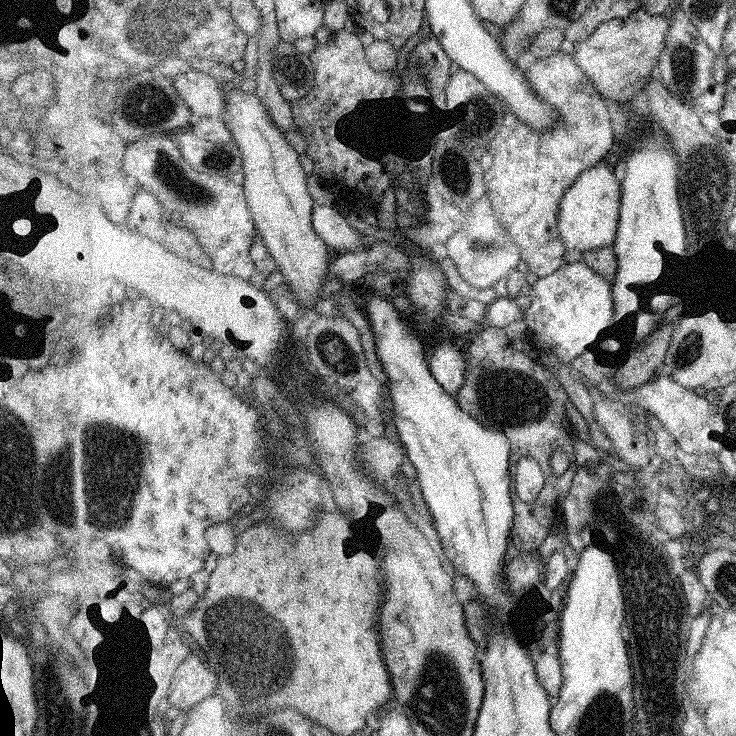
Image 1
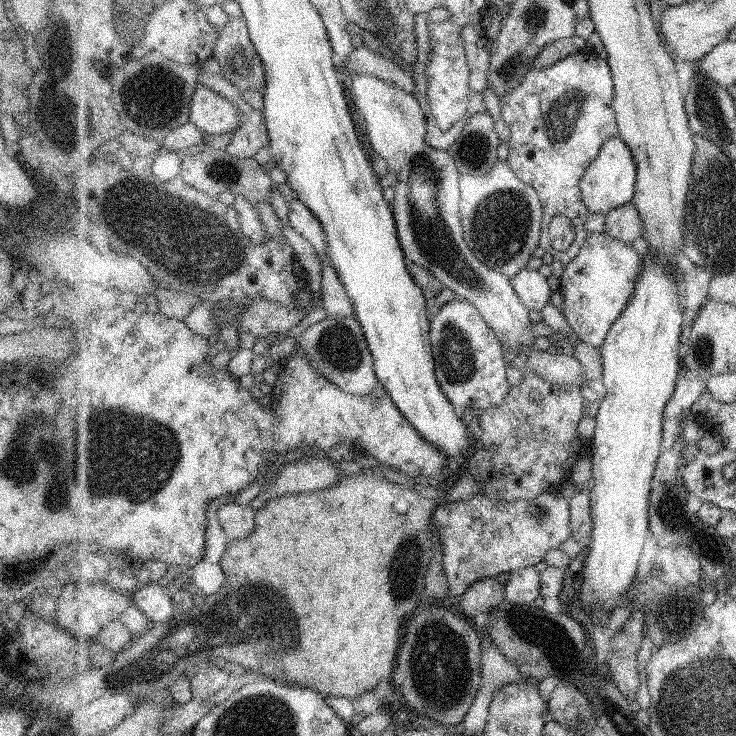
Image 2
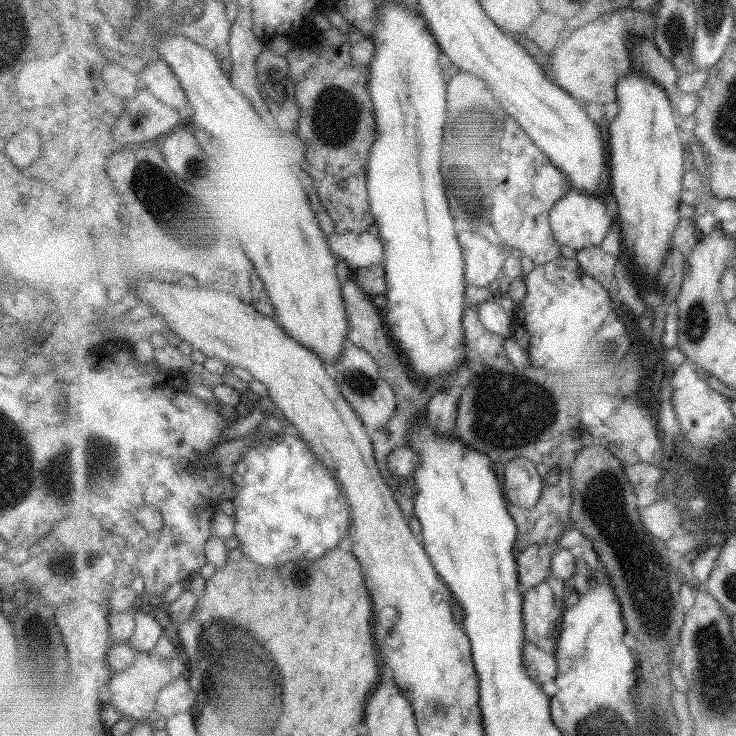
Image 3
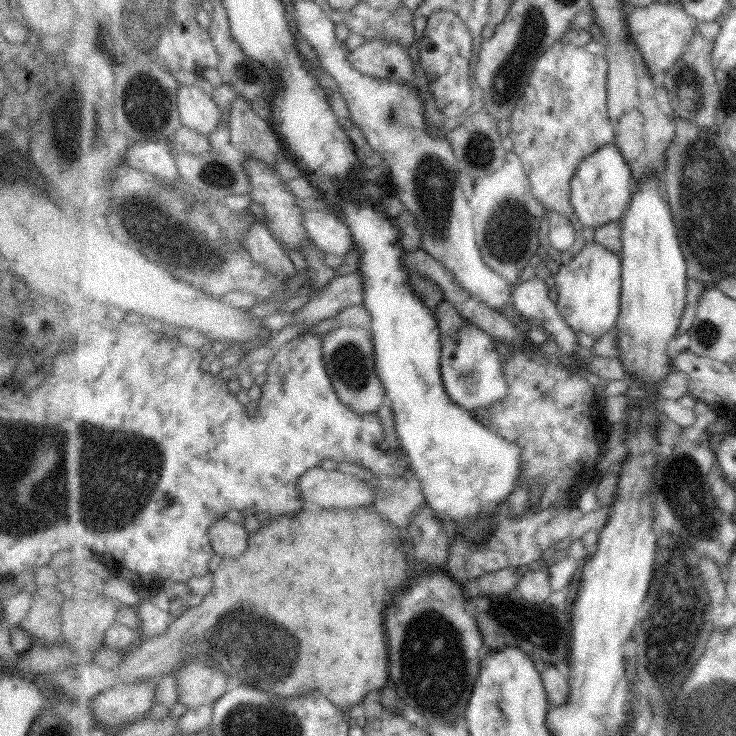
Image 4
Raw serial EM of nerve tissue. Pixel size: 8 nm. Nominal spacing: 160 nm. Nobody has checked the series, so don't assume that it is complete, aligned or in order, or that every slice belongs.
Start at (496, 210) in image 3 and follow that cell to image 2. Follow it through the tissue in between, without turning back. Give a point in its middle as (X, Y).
(560, 117)

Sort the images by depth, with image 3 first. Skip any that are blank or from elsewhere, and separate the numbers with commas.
3, 1, 4, 2

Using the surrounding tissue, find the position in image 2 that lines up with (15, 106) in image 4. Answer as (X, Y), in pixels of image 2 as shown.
(8, 110)

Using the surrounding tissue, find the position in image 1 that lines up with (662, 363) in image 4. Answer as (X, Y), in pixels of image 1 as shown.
(640, 387)

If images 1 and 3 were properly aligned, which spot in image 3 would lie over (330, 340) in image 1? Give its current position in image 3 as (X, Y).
(341, 351)

